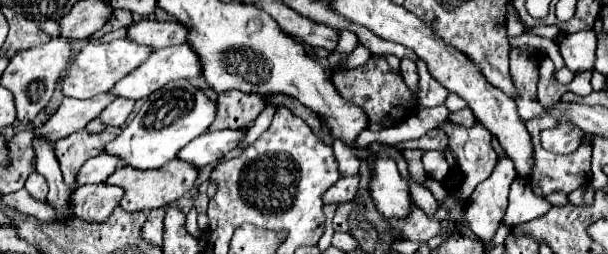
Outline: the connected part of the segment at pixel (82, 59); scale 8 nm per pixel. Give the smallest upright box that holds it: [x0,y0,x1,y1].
[61,38,151,100]

